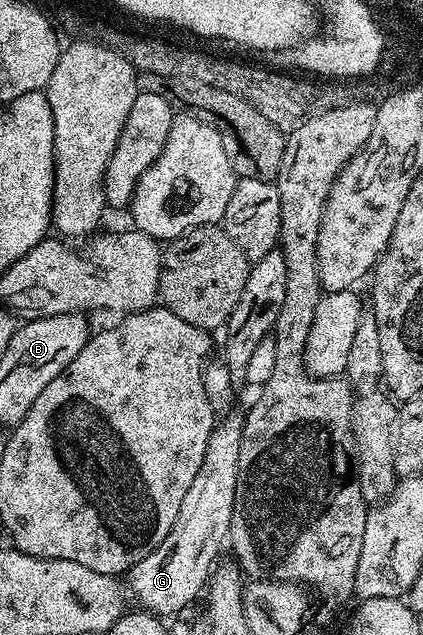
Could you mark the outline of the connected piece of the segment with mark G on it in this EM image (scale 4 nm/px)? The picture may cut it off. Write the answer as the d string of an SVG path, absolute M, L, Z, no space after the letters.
M224 414L216 422L209 445L205 445L205 461L201 461L201 469L197 469L193 485L189 485L185 498L181 500L177 521L173 521L173 529L169 529L165 541L161 541L149 557L141 557L137 565L125 572L125 587L134 602L136 599L140 608L160 617L178 616L182 607L189 606L198 593L200 596L220 558L219 550L225 547L231 530L243 436L244 416L235 414Z

